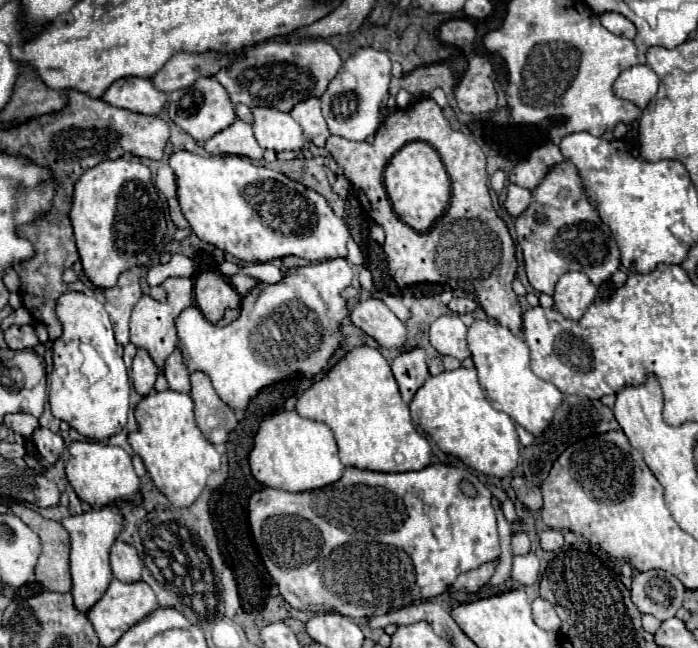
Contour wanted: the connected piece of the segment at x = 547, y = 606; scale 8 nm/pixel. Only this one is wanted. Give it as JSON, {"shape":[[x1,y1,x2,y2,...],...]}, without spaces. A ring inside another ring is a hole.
{"shape":[[536,598,532,602,532,614,534,614,534,622,548,632,558,632,560,628,560,618,554,610,554,606,550,602,546,602,544,598]]}

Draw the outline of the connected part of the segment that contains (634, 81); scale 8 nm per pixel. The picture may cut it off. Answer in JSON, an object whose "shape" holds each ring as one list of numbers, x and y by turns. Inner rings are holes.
{"shape":[[648,66,626,68,614,82,614,94,622,100,636,104,640,110,648,106,658,92,658,76]]}

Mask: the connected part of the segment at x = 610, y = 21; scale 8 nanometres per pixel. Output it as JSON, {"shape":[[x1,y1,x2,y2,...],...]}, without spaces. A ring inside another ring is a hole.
{"shape":[[602,14,600,20,602,20,604,28,608,28,612,34,634,40,636,28,634,28,634,24,632,24,628,18,624,18,624,16,620,16,620,14]]}

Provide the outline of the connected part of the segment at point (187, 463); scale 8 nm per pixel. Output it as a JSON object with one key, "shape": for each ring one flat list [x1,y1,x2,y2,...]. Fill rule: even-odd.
{"shape":[[174,390,150,392,136,406,134,416,138,430,128,434,128,444,144,460,152,482,160,488,160,492,164,492,164,496,168,496,168,500,172,500,172,504,192,504,204,490,208,476,220,470,222,458,196,424,194,400,188,394]]}

